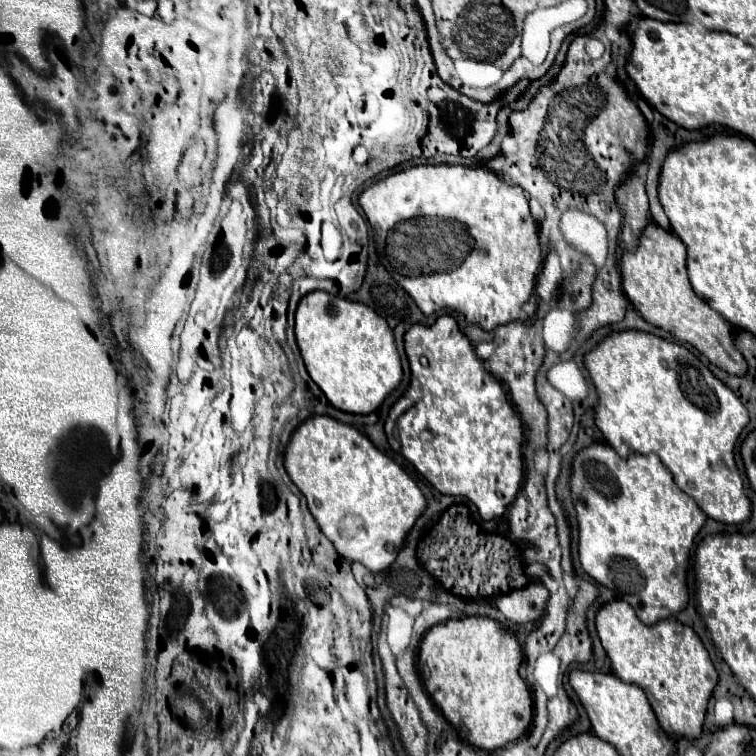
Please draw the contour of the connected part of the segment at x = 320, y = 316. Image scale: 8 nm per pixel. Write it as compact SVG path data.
M325 291L307 293L295 313L295 339L311 379L335 409L367 415L401 383L403 369L393 333L385 319L363 303L353 303Z

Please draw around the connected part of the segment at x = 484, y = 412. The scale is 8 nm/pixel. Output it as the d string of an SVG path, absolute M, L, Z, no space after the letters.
M439 317L431 327L413 325L405 333L403 343L411 367L411 383L407 391L397 399L397 403L389 409L389 417L385 421L385 435L389 445L399 451L409 463L413 463L413 467L439 493L467 497L485 521L501 517L507 505L515 499L523 477L523 427L511 403L507 401L501 383L483 369L483 363L475 357L475 351L467 337L459 333L453 317Z

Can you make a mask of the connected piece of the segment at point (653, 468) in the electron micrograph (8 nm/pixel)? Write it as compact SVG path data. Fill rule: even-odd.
M593 443L579 451L573 459L569 489L577 513L579 559L583 571L597 583L611 589L617 599L627 601L637 611L637 617L647 625L655 625L657 621L679 613L687 605L687 557L693 539L703 527L707 515L691 497L675 487L673 477L661 459L655 453L639 455L635 451L623 459L613 451L613 447L605 443Z

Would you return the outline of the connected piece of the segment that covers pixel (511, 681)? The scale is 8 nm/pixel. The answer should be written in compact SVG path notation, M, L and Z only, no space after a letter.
M465 617L439 623L429 629L419 645L419 671L429 697L443 717L457 729L459 737L465 743L471 743L471 747L483 751L497 751L507 743L517 741L531 723L533 701L525 681L519 675L521 659L523 655L515 635L489 617Z

